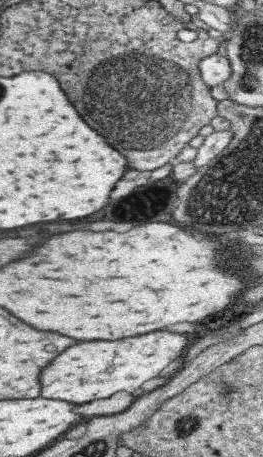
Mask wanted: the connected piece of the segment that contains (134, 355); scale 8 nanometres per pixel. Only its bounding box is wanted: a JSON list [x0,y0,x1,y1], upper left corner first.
[40,330,190,404]

